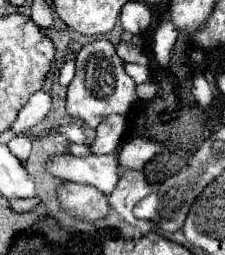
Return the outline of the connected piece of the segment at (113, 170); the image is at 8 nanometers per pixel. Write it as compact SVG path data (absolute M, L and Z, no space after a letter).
M121 145L103 157L75 157L75 155L53 155L47 163L47 171L67 179L77 181L85 179L85 183L97 187L101 193L111 195L117 183L117 159L119 159Z

